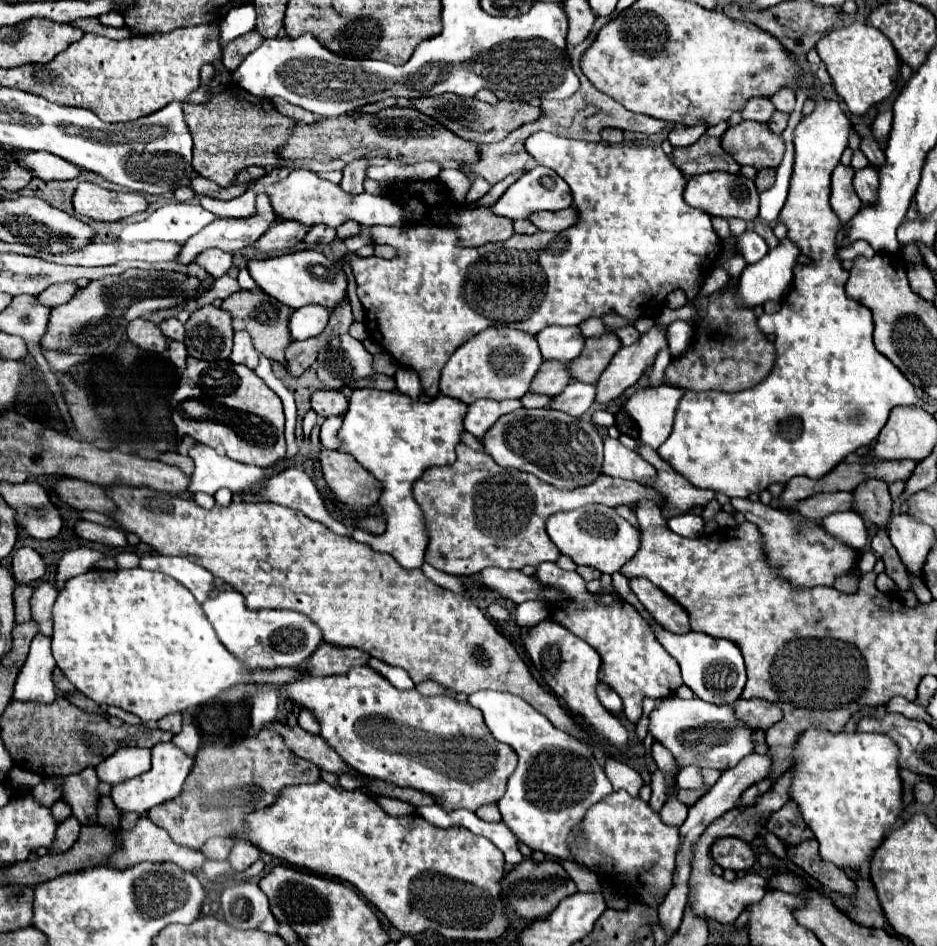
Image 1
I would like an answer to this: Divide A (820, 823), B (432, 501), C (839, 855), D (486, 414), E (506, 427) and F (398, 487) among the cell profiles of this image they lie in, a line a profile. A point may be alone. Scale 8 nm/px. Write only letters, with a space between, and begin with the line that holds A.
A C
B
D
E
F

